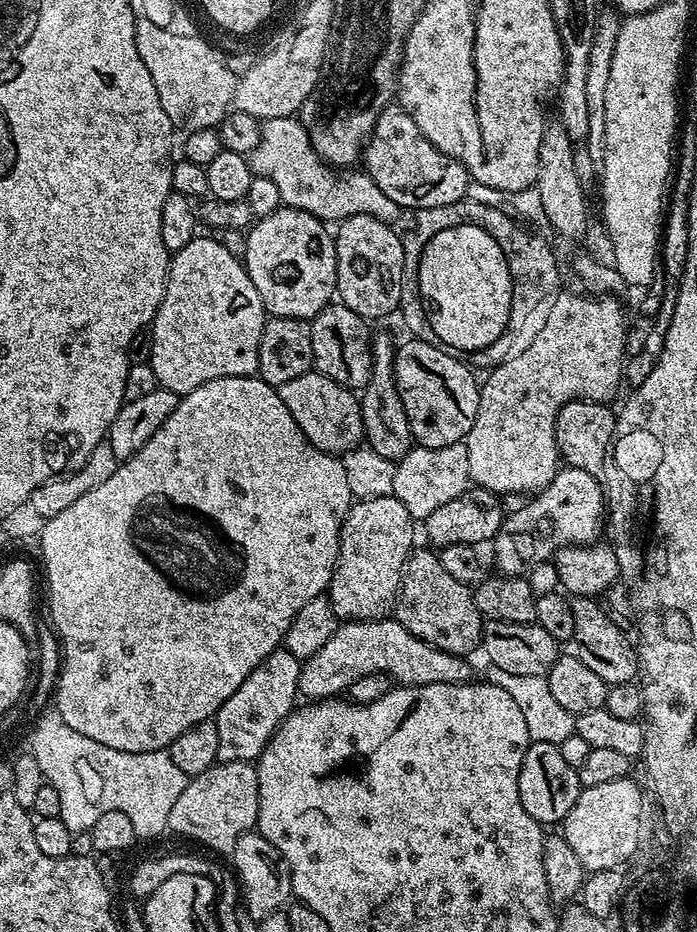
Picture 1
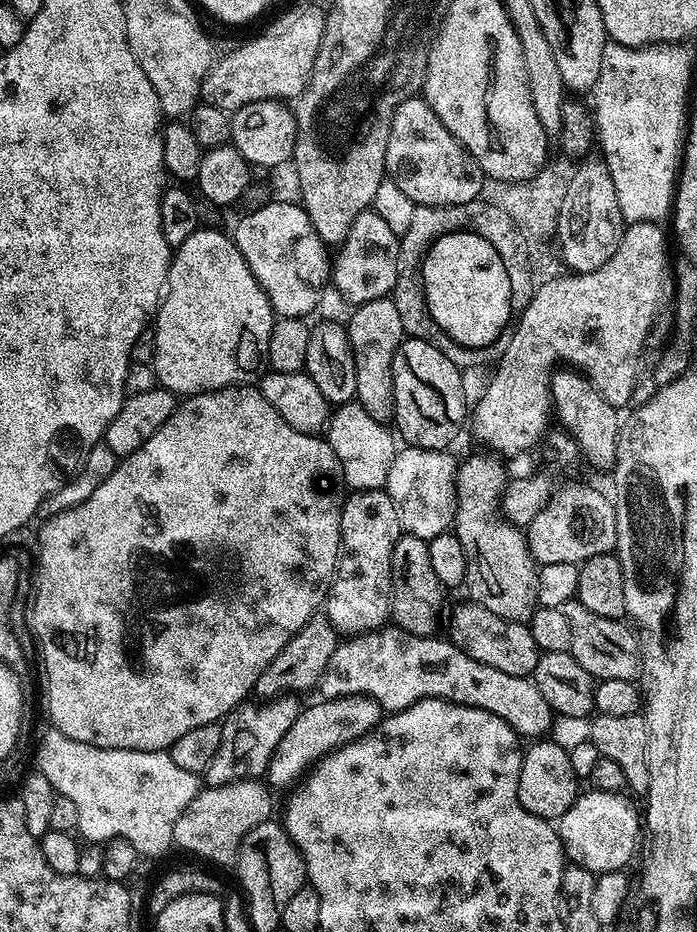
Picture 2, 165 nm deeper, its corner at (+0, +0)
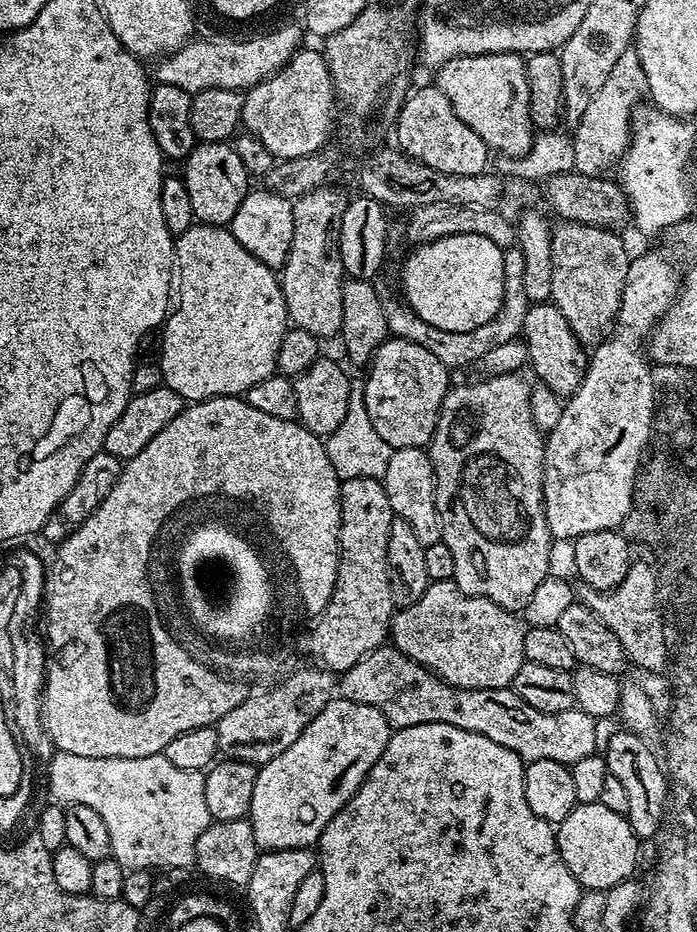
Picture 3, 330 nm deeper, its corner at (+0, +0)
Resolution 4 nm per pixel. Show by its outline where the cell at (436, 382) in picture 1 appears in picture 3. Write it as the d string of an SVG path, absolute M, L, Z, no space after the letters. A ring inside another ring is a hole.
M389 338L383 346L376 350L370 363L367 365L368 380L363 381L364 401L366 414L370 414L370 422L374 422L374 430L392 447L398 448L424 448L431 444L432 435L436 429L436 420L440 416L440 407L444 397L450 391L448 384L449 369L444 367L438 358L434 358L429 350L400 339Z

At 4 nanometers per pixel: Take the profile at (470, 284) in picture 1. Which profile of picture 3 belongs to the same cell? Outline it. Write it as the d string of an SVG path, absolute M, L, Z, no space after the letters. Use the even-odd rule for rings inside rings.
M454 234L428 244L417 244L411 251L404 264L402 296L408 308L416 312L423 322L438 326L438 330L463 333L486 326L486 322L498 314L498 306L502 306L504 297L504 249L490 242L490 238L482 238L482 234Z

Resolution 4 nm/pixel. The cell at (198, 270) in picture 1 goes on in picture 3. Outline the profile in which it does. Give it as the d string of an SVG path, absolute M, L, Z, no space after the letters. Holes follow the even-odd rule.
M193 224L190 230L186 230L181 236L174 240L174 264L178 269L178 296L180 301L175 301L170 315L162 325L162 350L158 361L162 374L164 375L163 387L174 390L186 402L198 400L209 400L215 396L240 396L254 386L254 382L262 382L262 378L273 375L276 372L276 359L278 358L278 346L282 346L282 338L290 327L288 311L286 310L286 298L284 288L280 284L279 275L273 269L268 268L254 254L250 254L233 238L231 231L227 227L215 224Z

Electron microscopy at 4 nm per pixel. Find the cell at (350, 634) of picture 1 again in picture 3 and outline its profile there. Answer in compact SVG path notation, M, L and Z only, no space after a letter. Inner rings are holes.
M394 646L375 648L366 658L354 662L339 677L338 692L343 699L362 706L374 706L386 718L389 729L419 724L449 724L470 730L514 750L521 760L553 760L571 766L578 758L597 751L594 742L596 719L575 707L565 712L543 712L526 706L518 694L506 688L451 688L430 671L402 654Z

